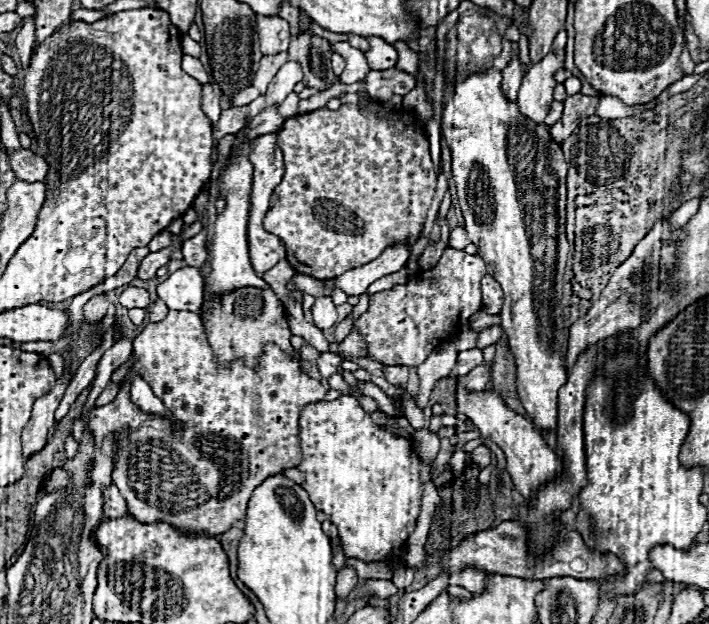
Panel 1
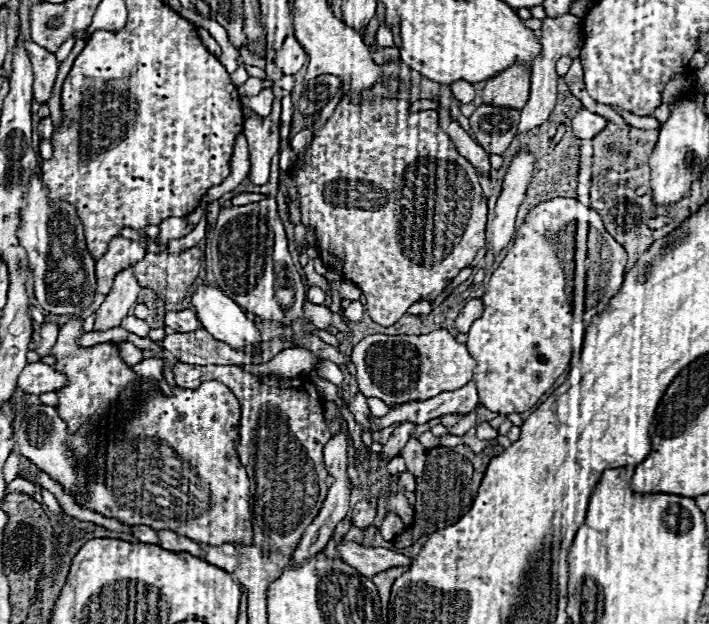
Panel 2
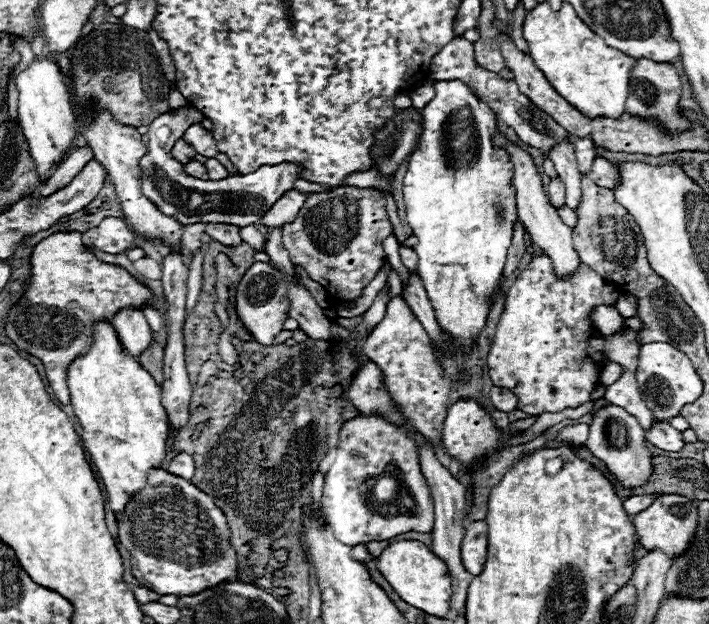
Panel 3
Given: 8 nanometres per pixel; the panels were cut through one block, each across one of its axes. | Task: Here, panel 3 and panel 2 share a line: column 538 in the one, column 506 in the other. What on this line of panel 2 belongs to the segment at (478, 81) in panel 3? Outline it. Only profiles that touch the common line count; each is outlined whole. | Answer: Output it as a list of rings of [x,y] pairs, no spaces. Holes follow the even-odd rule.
[[[484,104],[470,116],[470,126],[474,138],[488,154],[504,154],[516,134],[518,120],[518,110]]]

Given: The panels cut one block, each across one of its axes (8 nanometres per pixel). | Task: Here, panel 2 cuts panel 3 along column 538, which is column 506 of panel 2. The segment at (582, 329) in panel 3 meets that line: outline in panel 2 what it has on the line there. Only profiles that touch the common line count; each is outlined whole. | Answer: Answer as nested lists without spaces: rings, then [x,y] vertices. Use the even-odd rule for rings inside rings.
[[[552,198],[532,206],[512,248],[488,282],[486,294],[482,296],[484,314],[468,332],[466,346],[476,360],[474,382],[482,406],[498,414],[530,410],[566,370],[572,350],[582,348],[588,324],[618,294],[624,270],[626,250],[606,232],[596,210],[580,204],[576,198]]]

